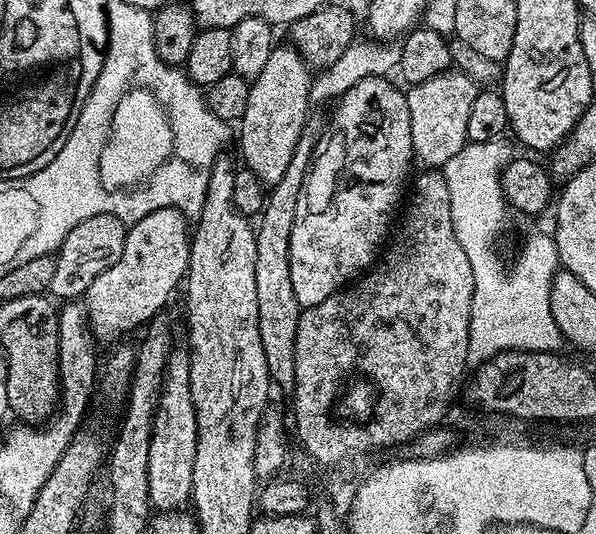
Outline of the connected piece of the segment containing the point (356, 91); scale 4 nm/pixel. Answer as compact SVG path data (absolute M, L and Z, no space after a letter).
M372 75L351 85L351 89L347 89L344 95L336 100L337 112L333 115L333 132L330 133L329 140L327 140L327 135L323 146L316 152L309 169L309 176L305 179L305 189L299 193L299 205L295 209L295 225L291 228L291 286L295 288L295 298L299 300L302 309L319 305L319 301L327 301L327 297L331 297L350 281L356 280L366 269L374 266L386 242L385 234L389 231L393 210L396 209L397 202L401 199L401 190L410 182L409 162L414 162L415 159L411 141L411 113L407 109L405 91L397 88L393 83L388 83L389 81L388 78L380 75Z

